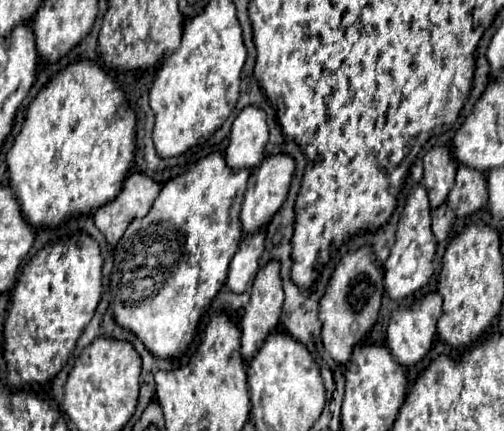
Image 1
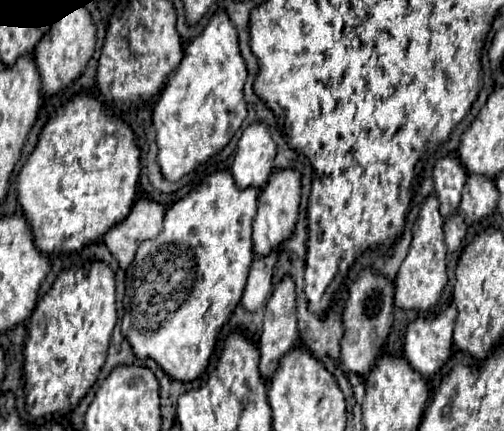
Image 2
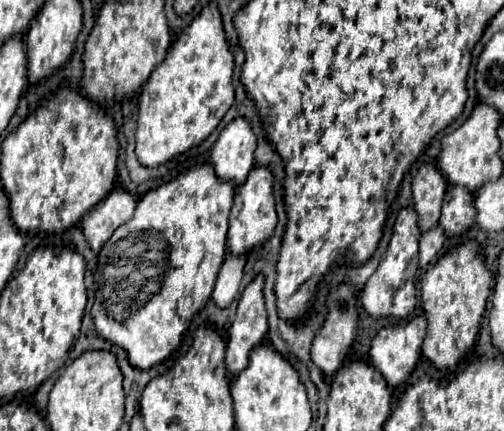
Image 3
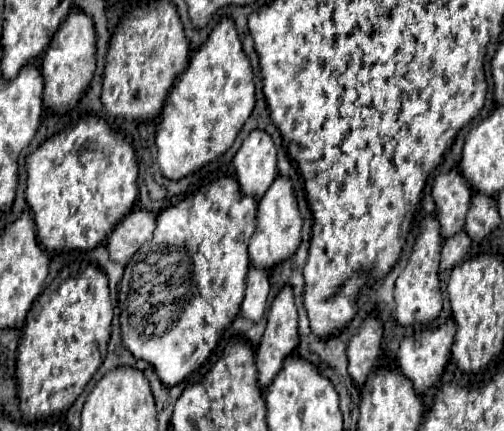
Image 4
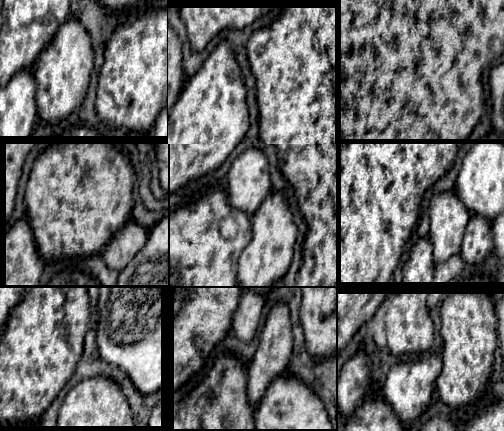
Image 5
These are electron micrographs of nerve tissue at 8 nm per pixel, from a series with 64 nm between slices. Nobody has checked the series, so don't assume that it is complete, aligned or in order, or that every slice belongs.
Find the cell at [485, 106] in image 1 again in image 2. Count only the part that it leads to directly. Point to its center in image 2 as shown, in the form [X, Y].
[493, 144]

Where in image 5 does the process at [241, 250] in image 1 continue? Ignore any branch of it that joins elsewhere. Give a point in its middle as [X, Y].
[246, 320]

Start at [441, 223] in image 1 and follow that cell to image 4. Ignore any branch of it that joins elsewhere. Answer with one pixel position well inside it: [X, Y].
[453, 251]

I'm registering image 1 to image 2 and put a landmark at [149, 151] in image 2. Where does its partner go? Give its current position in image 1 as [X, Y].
[143, 130]

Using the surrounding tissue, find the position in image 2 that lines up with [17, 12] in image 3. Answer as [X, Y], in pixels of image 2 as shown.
[27, 36]

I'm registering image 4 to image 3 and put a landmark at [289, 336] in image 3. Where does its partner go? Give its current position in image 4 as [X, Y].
[318, 342]

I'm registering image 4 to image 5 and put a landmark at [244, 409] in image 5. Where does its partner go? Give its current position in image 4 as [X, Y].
[254, 397]

